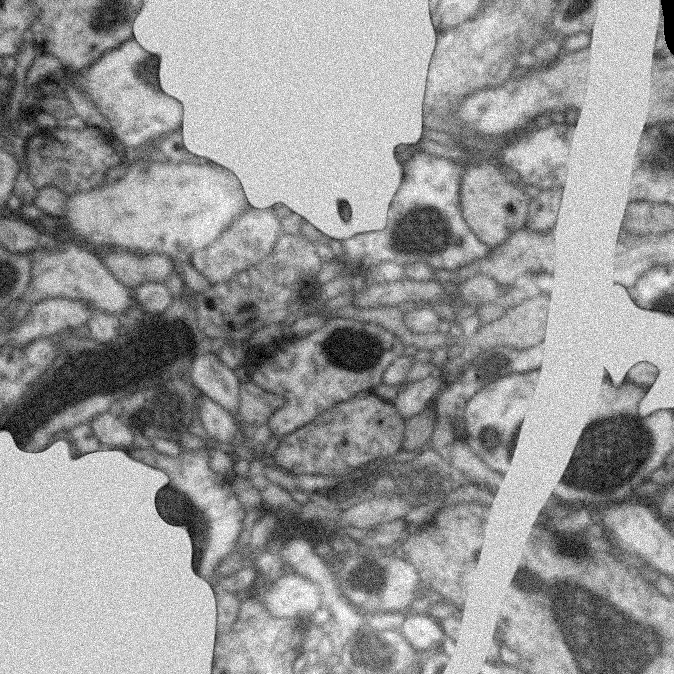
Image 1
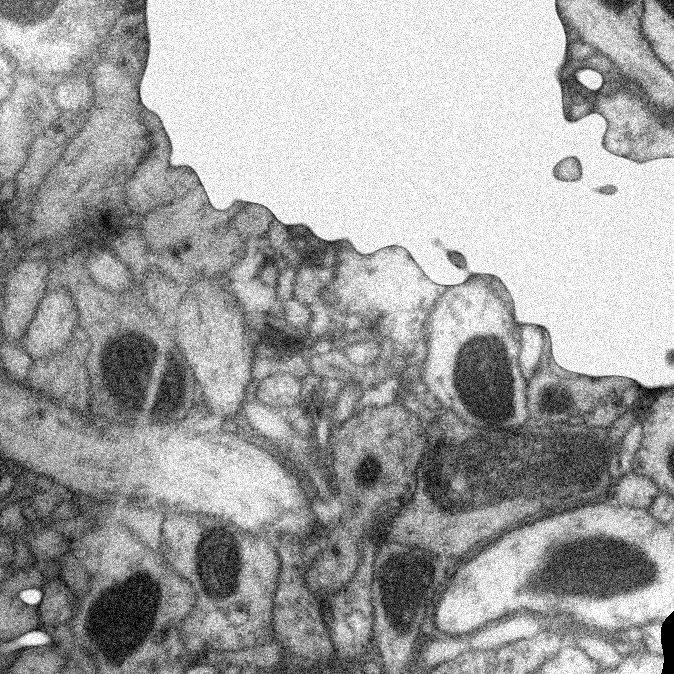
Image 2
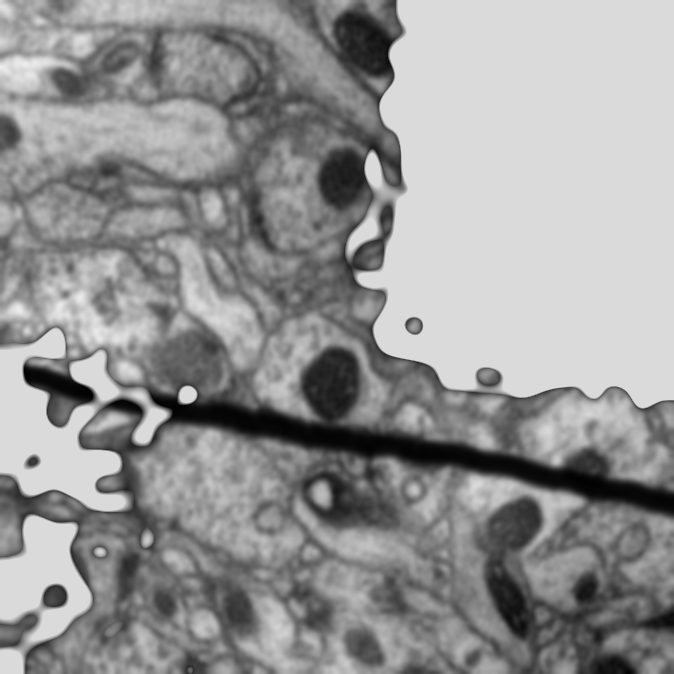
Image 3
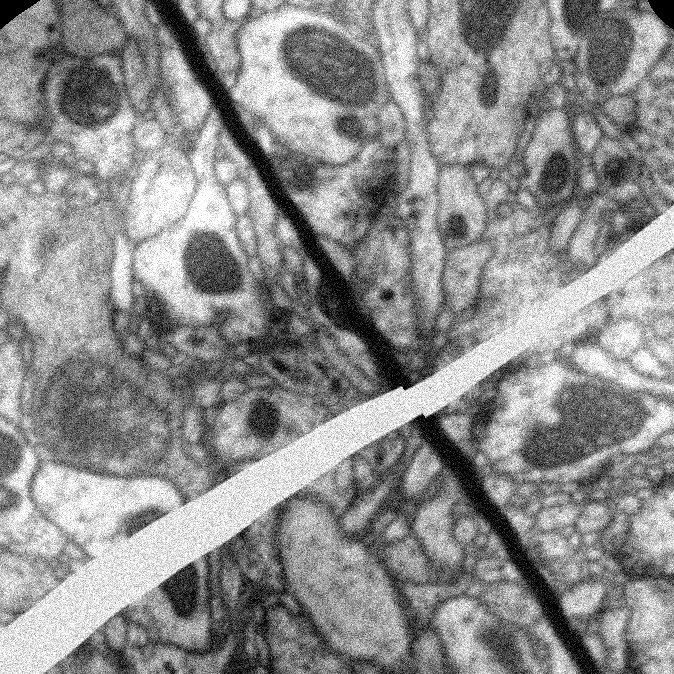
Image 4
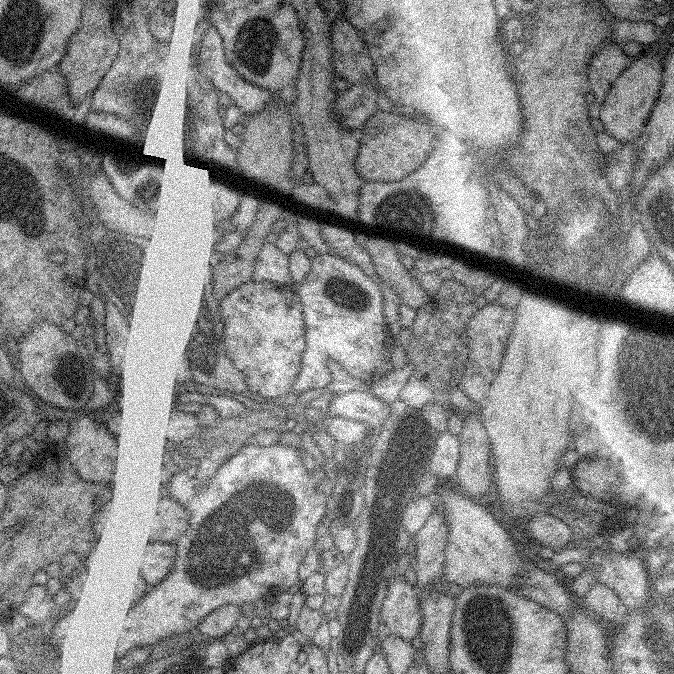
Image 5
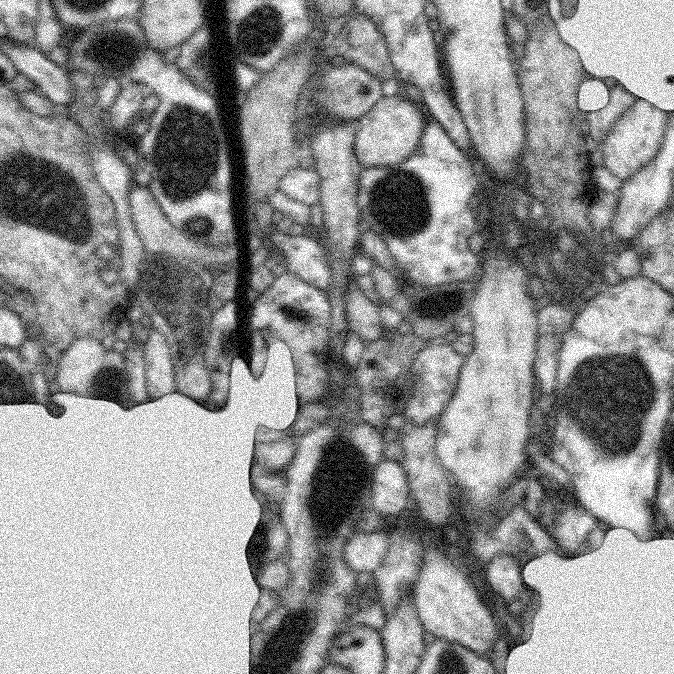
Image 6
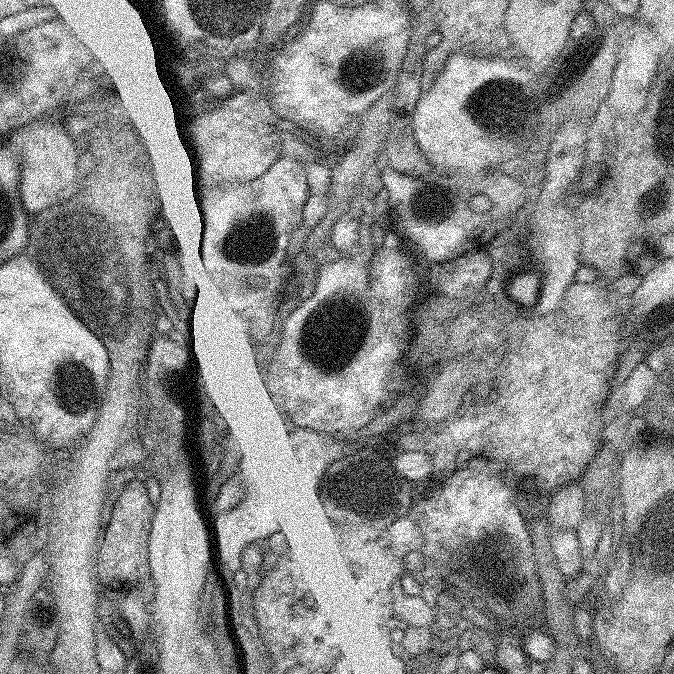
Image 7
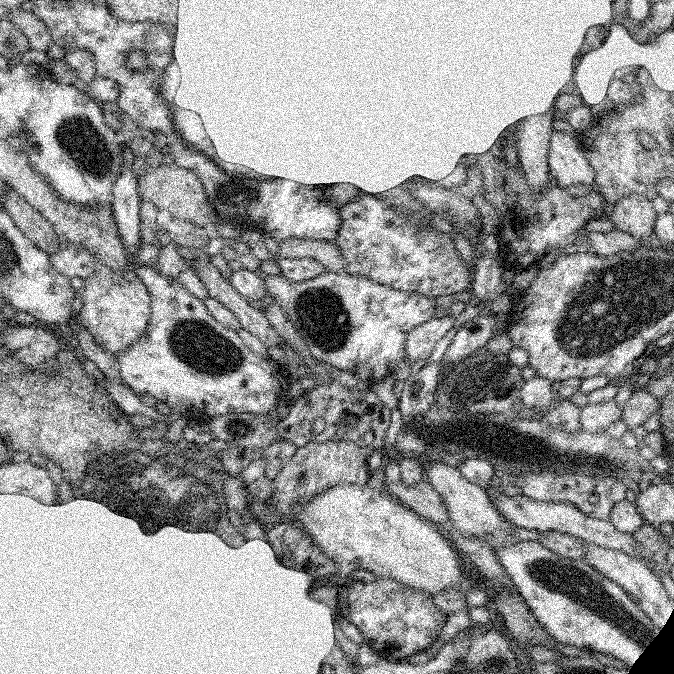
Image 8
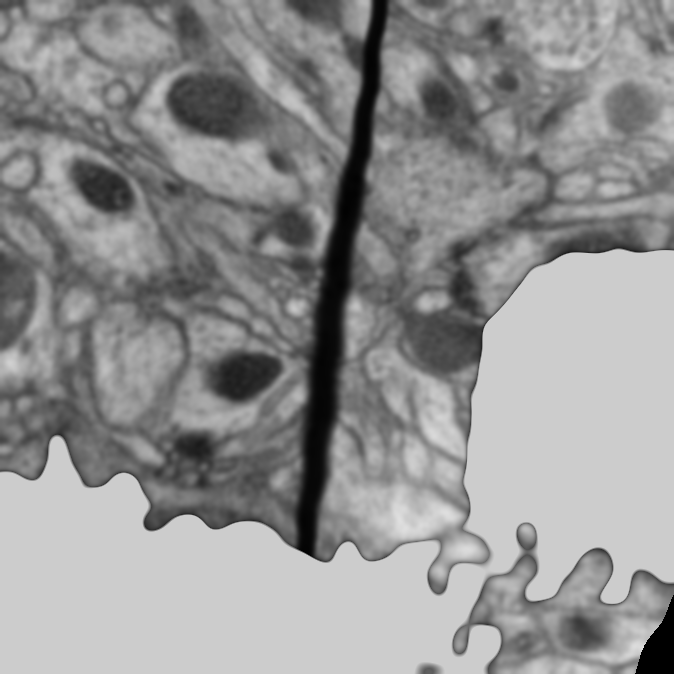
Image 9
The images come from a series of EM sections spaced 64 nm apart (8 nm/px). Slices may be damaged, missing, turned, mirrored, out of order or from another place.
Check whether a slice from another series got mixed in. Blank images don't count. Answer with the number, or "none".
2

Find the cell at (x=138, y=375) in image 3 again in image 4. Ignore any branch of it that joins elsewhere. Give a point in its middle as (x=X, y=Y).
(x=498, y=490)

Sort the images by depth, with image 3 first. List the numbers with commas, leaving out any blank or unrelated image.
3, 7, 9, 4, 8, 1, 5, 6

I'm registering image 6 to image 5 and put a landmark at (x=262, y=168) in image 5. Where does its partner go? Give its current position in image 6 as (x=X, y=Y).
(x=259, y=150)

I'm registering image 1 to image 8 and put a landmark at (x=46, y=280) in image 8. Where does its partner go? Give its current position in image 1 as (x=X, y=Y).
(x=552, y=166)

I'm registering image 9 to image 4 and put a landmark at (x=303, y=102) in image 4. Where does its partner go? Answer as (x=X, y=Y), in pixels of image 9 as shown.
(x=236, y=155)

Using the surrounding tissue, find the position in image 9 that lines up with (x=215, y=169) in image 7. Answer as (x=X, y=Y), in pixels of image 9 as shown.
(x=156, y=391)

